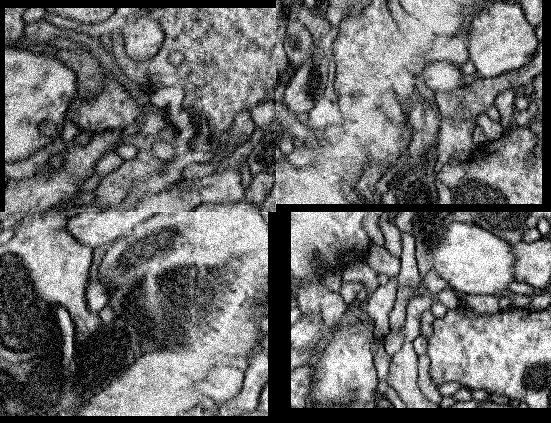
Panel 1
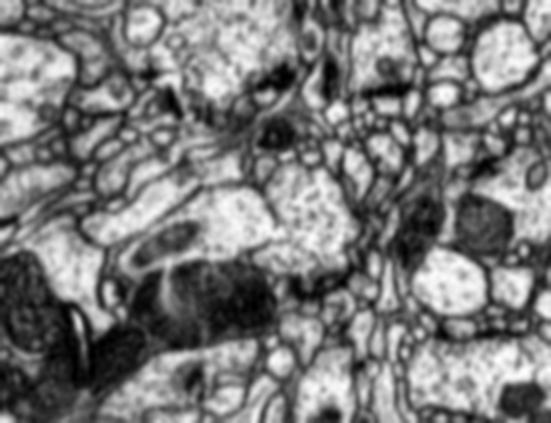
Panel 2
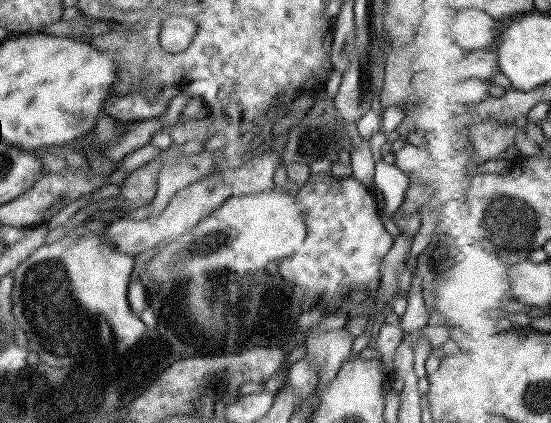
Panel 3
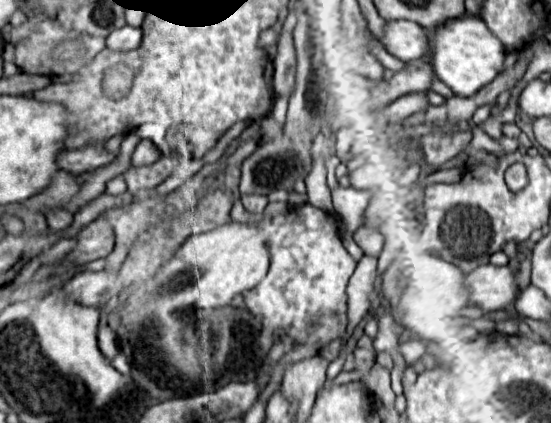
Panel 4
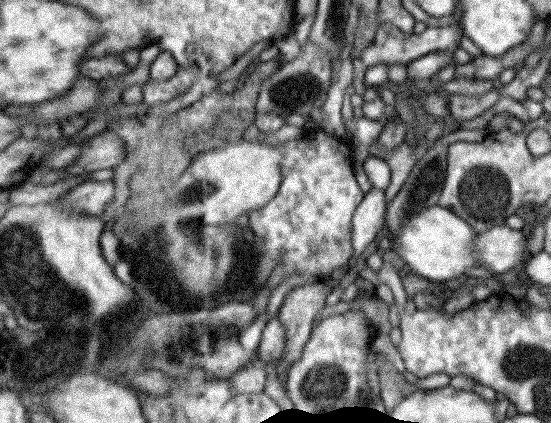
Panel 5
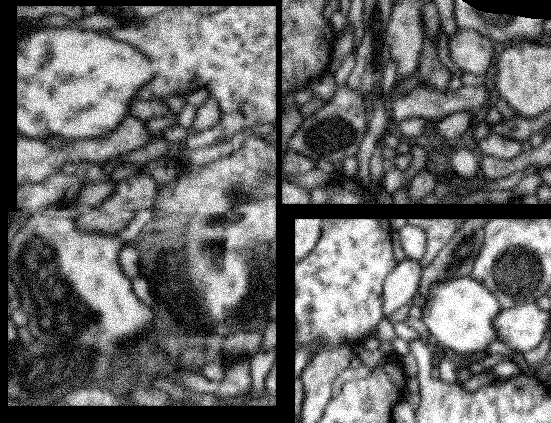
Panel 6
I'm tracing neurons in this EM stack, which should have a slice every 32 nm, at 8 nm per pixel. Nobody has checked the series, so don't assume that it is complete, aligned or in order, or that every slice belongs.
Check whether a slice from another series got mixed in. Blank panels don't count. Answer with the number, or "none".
none

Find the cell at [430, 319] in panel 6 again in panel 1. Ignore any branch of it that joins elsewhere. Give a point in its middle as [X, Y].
[476, 262]

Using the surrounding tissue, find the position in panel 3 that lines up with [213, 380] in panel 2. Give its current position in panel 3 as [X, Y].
[239, 389]

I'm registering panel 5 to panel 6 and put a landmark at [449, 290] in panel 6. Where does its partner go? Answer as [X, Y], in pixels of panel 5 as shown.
[418, 219]

